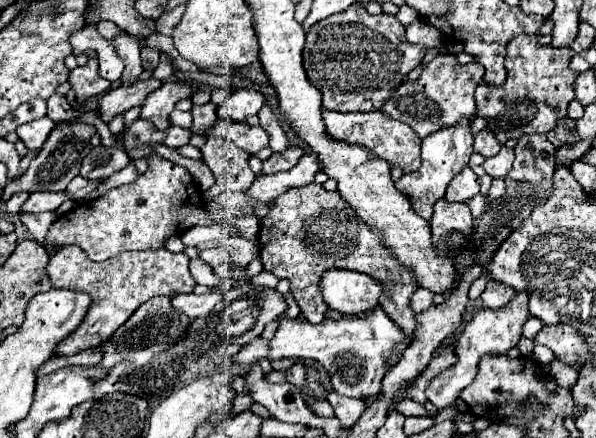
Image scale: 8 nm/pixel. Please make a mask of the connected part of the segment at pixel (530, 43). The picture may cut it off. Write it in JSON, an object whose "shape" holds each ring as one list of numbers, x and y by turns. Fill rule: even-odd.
{"shape":[[520,34,516,36,512,42,506,46,505,66,508,70,508,78,502,86,488,86,482,84,476,88,476,110,478,116,486,116,488,120,488,128,494,130,496,138,504,144,510,138,520,138,522,134,546,134,548,130,552,130,556,126,556,122,560,118,566,116,568,104,574,100,574,80,576,80,576,72,572,72,568,68,568,62,572,58,572,50,570,48,552,48,552,46,542,46,538,44,536,36,528,36,528,34]]}

